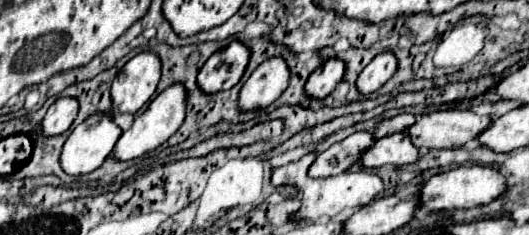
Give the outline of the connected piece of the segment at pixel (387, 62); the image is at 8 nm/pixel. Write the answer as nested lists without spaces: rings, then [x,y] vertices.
[[[391,51],[377,55],[357,77],[357,91],[361,95],[371,95],[383,83],[387,83],[397,71],[397,59]]]

